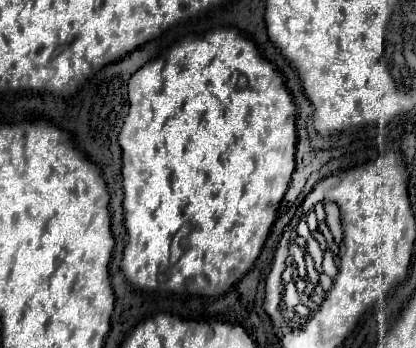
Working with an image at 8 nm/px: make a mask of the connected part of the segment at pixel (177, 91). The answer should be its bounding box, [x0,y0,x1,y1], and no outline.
[118,28,296,295]

